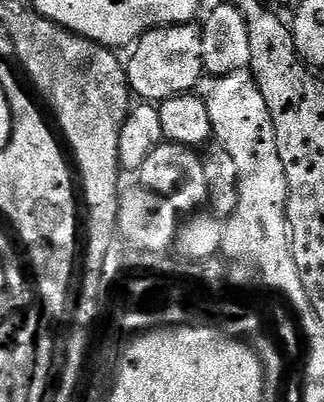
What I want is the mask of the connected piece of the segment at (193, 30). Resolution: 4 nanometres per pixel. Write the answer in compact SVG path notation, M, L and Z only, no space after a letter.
M196 22L148 30L135 45L135 52L125 65L131 93L135 97L138 95L141 101L159 104L175 95L195 91L206 72L203 44L203 27Z

